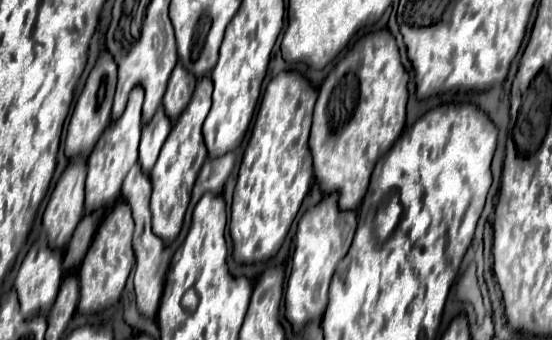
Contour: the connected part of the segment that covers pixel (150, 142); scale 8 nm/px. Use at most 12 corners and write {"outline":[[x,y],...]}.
{"outline":[[160,105],[142,127],[140,165],[152,171],[170,133],[170,119]]}

